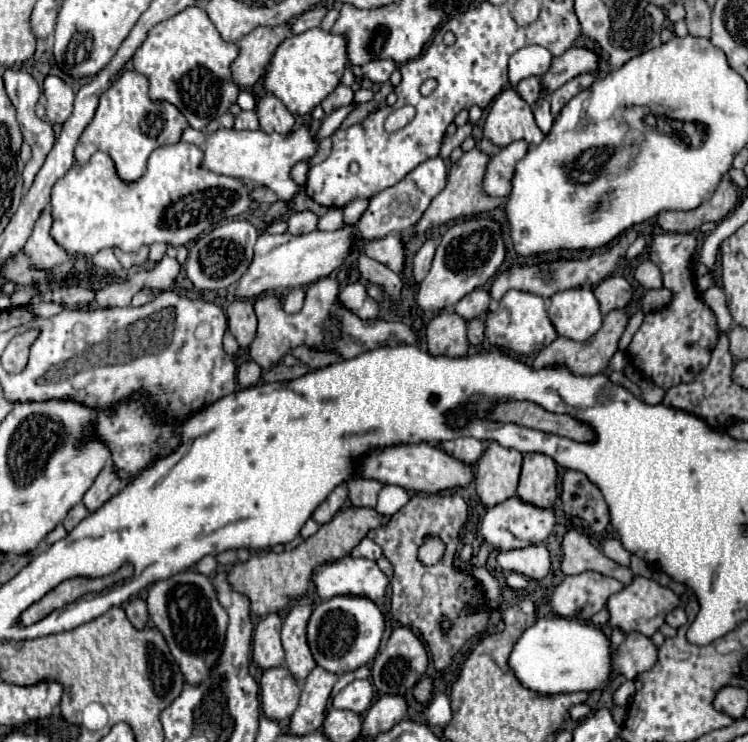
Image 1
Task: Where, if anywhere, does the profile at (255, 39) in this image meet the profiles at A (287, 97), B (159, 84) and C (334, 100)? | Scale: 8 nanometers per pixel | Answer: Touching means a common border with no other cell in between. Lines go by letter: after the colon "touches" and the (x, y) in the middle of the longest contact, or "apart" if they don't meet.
A: touches (273, 56)
B: touches (231, 70)
C: apart

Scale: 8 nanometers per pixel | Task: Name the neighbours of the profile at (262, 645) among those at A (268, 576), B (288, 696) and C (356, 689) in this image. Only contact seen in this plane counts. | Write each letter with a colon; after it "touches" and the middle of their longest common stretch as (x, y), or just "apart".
A: touches (269, 613)
B: touches (271, 667)
C: apart

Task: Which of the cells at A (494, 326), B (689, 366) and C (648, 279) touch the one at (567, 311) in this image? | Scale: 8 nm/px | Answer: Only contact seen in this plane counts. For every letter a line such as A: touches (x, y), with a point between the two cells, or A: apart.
A: touches (551, 321)
B: apart
C: apart

